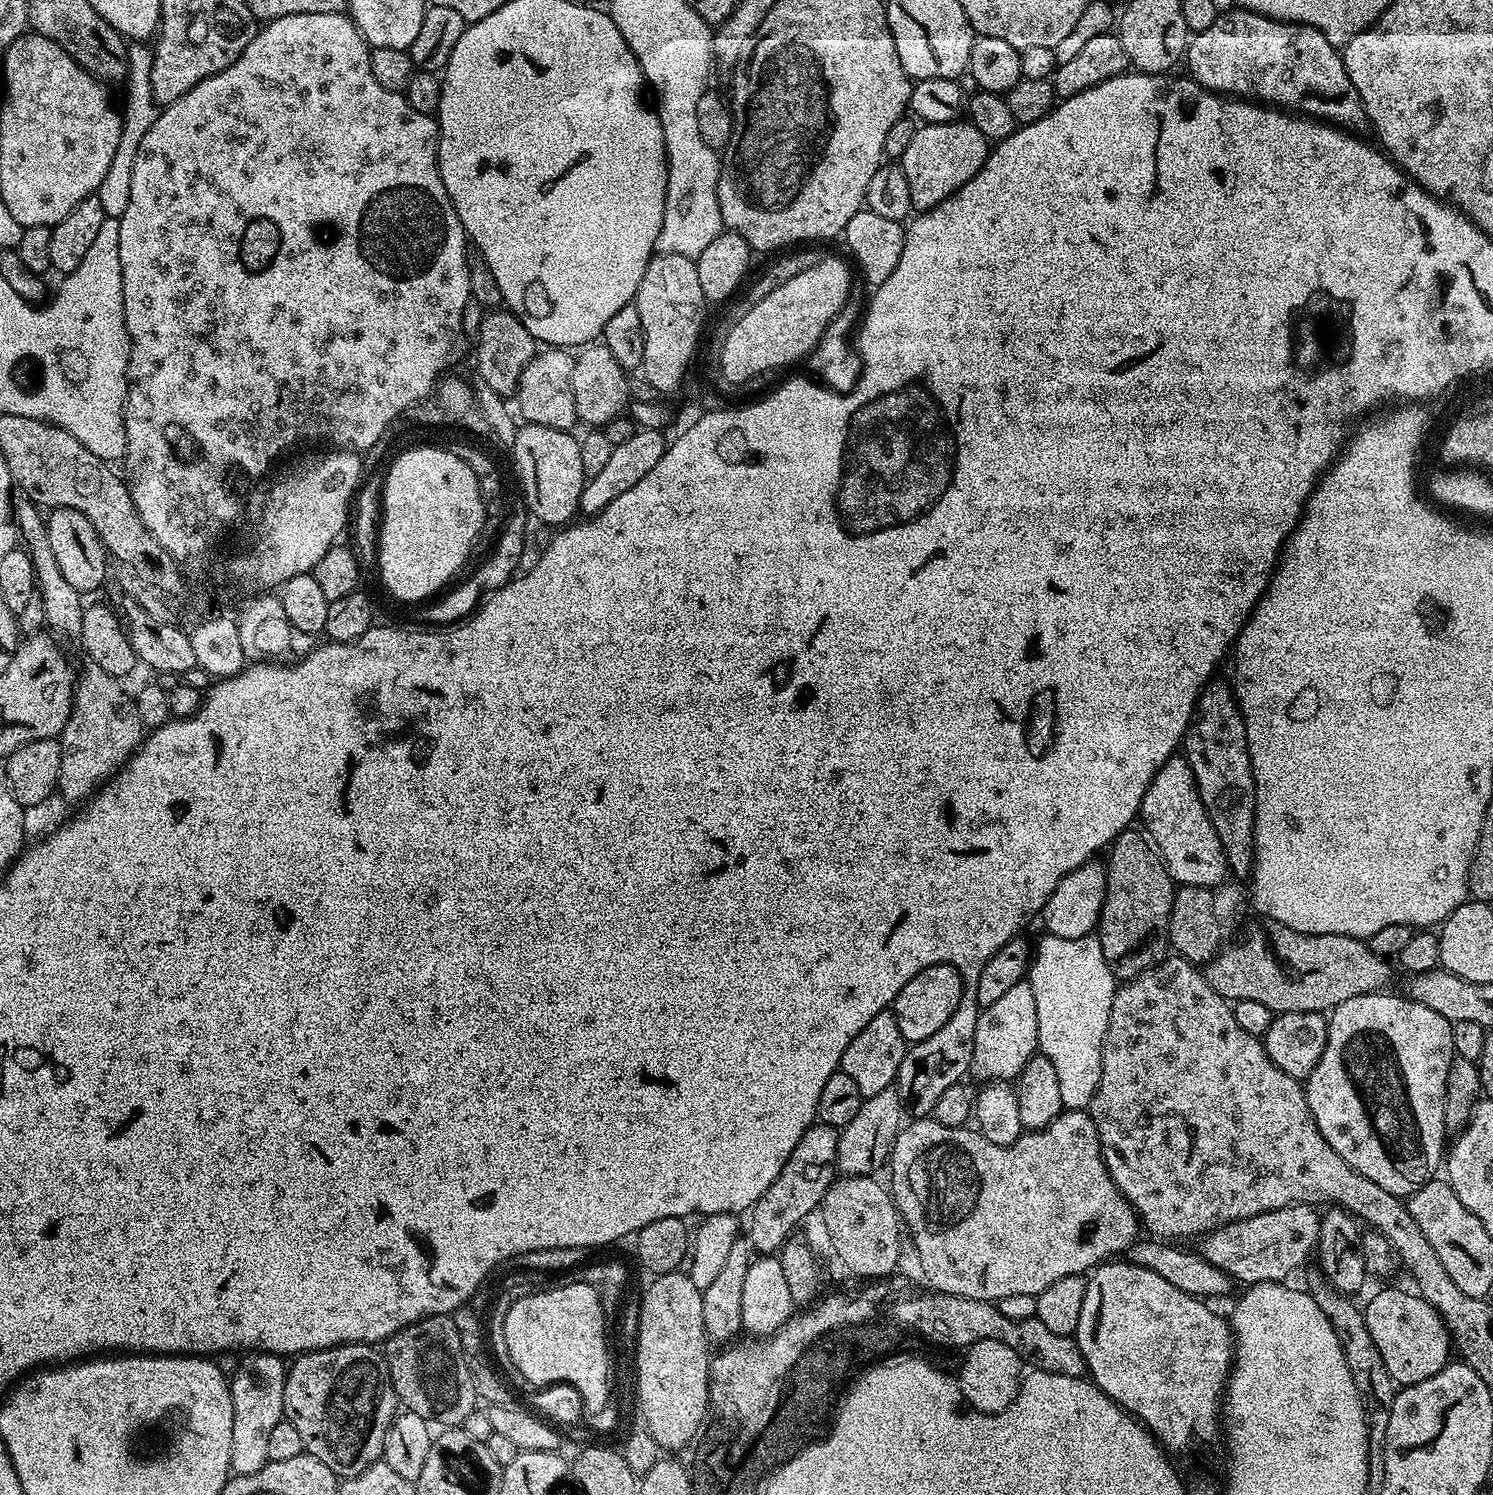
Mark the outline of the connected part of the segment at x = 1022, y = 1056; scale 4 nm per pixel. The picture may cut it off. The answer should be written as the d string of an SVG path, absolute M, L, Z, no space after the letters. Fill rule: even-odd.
M1027 979L1010 986L998 1002L982 1009L978 1018L978 1031L974 1034L974 1058L971 1075L980 1082L1012 1082L1024 1071L1026 1062L1037 1055L1038 1006L1034 1006L1034 990ZM980 1079L980 1080L979 1080Z

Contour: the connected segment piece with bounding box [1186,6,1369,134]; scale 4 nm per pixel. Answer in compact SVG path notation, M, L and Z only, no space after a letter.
M1229 8L1229 12L1217 14L1208 29L1189 39L1186 65L1191 79L1222 96L1323 120L1353 134L1369 127L1358 90L1346 74L1341 49L1331 44L1319 28L1289 24L1245 8Z

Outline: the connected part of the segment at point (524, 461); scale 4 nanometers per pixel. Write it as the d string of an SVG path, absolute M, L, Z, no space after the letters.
M527 422L521 423L521 428L515 429L516 437L512 440L512 456L516 459L516 472L520 475L520 484L524 487L522 498L528 503L528 511L544 524L564 526L573 519L572 515L580 512L580 499L586 483L582 470L582 450L580 441L571 431L554 430L550 426L538 426Z

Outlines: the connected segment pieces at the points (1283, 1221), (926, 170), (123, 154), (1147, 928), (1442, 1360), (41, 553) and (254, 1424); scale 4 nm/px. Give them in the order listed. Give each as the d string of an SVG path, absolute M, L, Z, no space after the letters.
M1305 1203L1254 1214L1245 1220L1215 1228L1199 1241L1198 1251L1206 1262L1221 1268L1233 1281L1240 1283L1241 1280L1244 1286L1284 1282L1295 1268L1303 1269L1309 1263L1308 1255L1316 1252L1320 1217L1321 1213L1313 1205Z
M970 122L955 124L924 124L917 127L906 154L898 157L900 169L910 182L912 207L927 210L938 206L950 194L954 194L963 184L970 182L986 162L990 142Z
M132 42L128 47L128 93L122 103L122 138L118 138L118 150L114 150L114 158L106 169L106 178L95 190L98 202L102 202L105 217L118 218L126 214L126 206L130 206L130 182L134 175L134 158L138 154L138 146L142 146L142 138L146 138L146 130L154 126L158 115L158 105L150 86L150 70L152 69L152 48L144 42Z
M1135 830L1119 832L1106 859L1108 877L1098 935L1106 966L1110 966L1112 975L1120 982L1157 967L1170 948L1168 923L1178 885L1170 878L1163 856L1141 836Z
M1384 1288L1376 1292L1363 1305L1362 1311L1366 1318L1366 1330L1370 1330L1370 1338L1374 1338L1374 1346L1378 1346L1378 1354L1382 1354L1382 1362L1386 1362L1386 1370L1397 1385L1407 1386L1417 1384L1434 1374L1438 1374L1450 1363L1448 1351L1453 1351L1454 1345L1444 1320L1419 1294L1407 1296L1400 1288Z
M20 498L14 504L14 520L20 527L22 547L30 554L30 558L36 567L36 588L42 592L42 601L45 606L45 618L47 627L53 628L56 632L61 632L64 636L75 637L82 630L82 614L86 604L82 599L82 594L66 582L58 561L54 559L54 550L50 550L50 534L48 533L48 521L45 513L37 505L27 498Z
M249 1351L230 1376L234 1430L230 1442L231 1471L237 1476L254 1474L269 1462L269 1439L274 1426L284 1419L284 1377L286 1364L272 1352Z

